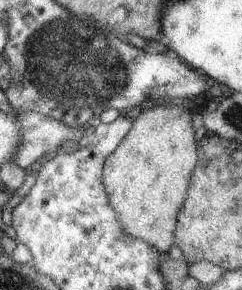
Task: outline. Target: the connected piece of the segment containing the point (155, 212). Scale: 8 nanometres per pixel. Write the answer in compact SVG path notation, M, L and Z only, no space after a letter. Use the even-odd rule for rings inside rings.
M184 106L145 108L132 122L122 143L102 167L102 183L110 208L118 215L122 230L143 240L159 253L173 244L173 226L186 201L187 186L195 169L195 140L191 117Z

